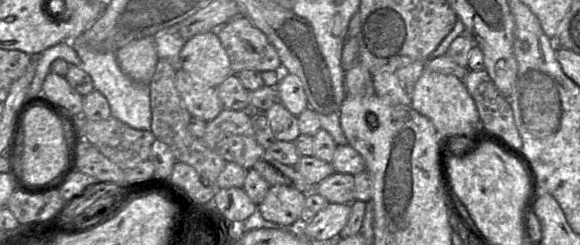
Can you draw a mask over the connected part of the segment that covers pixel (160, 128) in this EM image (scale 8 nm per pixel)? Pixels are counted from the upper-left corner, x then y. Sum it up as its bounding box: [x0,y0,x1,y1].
[150,59,226,186]

